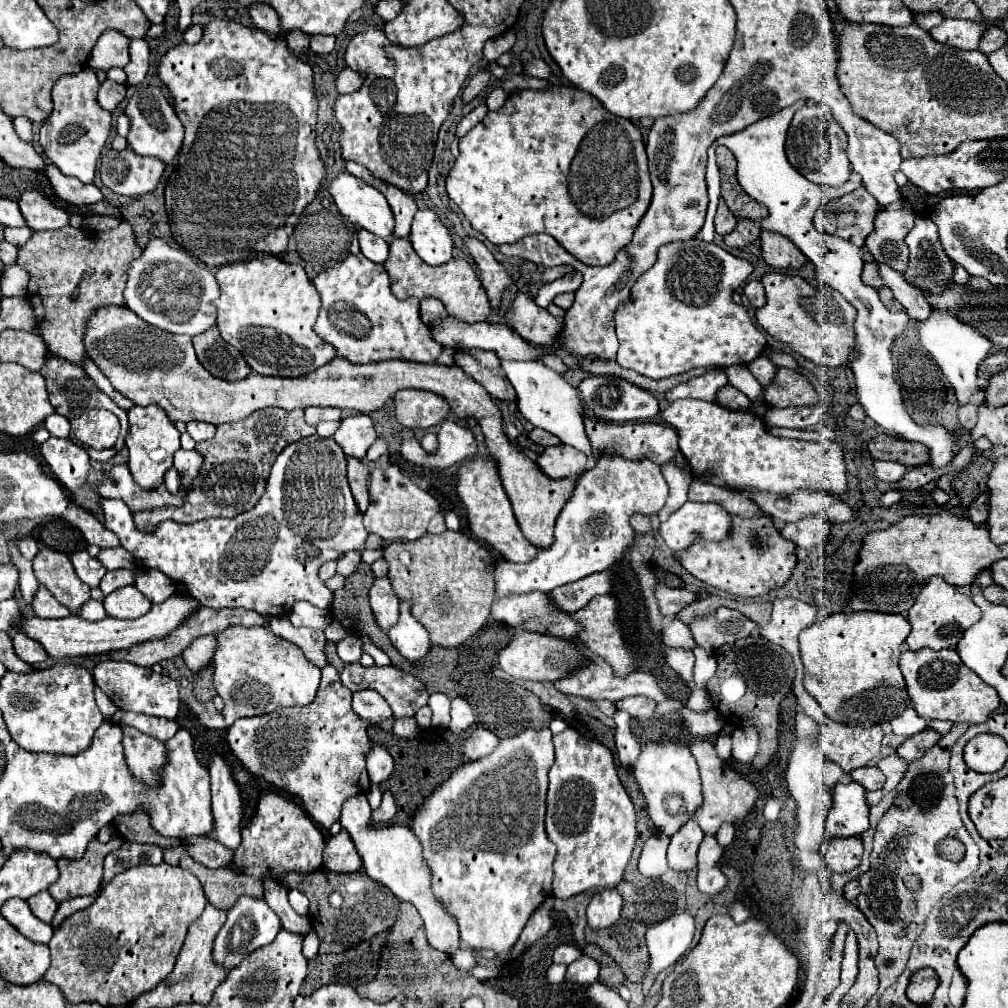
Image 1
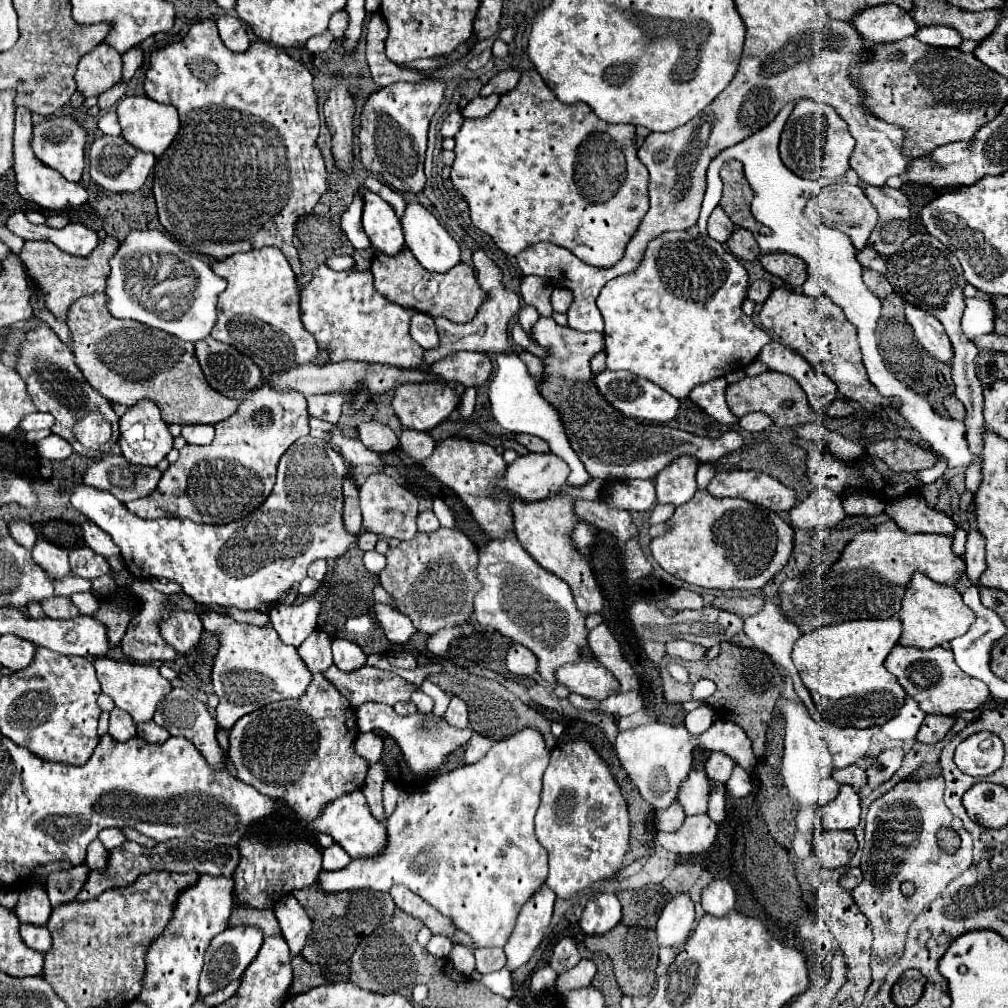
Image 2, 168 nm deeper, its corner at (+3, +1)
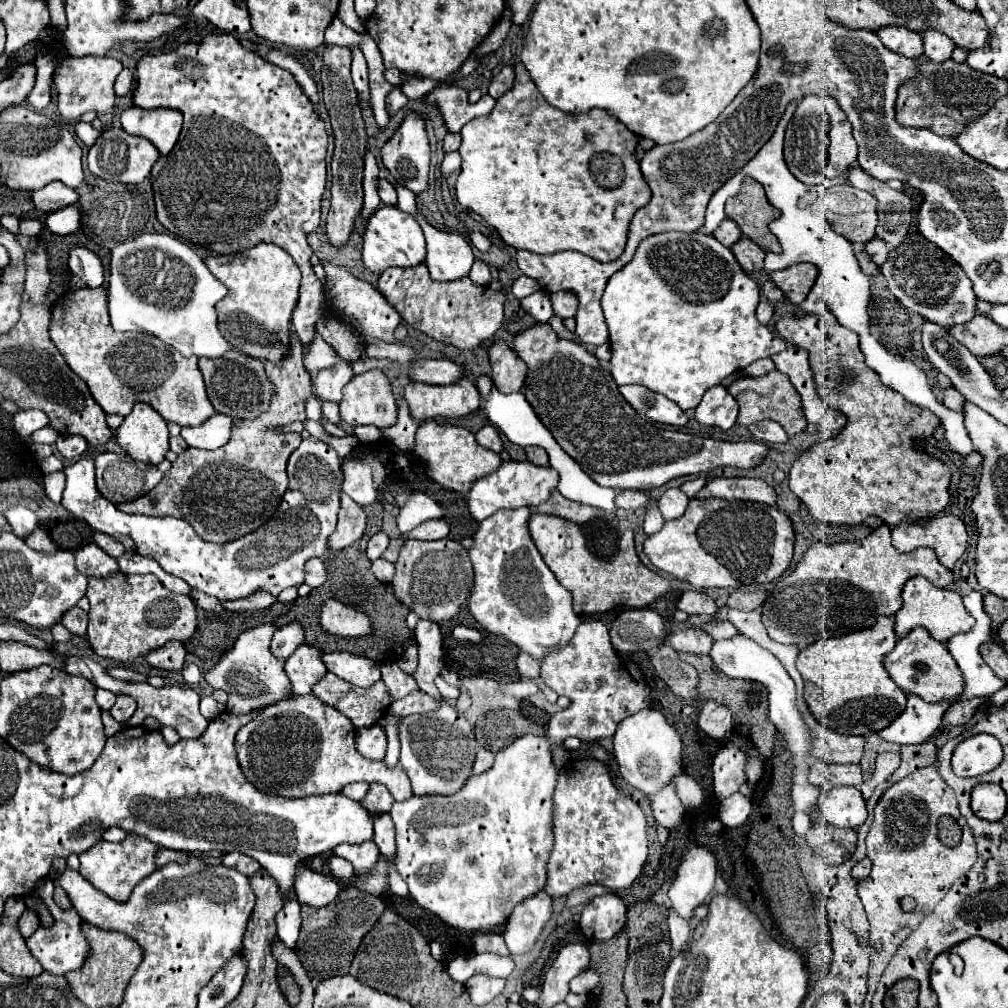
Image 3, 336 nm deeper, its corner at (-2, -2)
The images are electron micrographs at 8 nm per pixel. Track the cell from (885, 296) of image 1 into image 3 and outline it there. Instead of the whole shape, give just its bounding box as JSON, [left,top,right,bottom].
[855,250,879,276]

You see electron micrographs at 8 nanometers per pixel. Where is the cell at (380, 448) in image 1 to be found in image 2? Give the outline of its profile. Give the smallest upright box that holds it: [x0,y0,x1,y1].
[358,421,398,453]

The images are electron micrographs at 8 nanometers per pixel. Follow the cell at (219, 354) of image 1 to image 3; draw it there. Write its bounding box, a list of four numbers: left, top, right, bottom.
[199,350,273,418]

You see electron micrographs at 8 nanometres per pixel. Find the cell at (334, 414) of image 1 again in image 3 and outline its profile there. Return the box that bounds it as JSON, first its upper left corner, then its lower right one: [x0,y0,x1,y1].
[313,362,353,402]

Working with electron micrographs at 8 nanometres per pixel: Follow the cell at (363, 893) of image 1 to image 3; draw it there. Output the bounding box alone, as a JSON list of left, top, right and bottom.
[295,888,387,982]

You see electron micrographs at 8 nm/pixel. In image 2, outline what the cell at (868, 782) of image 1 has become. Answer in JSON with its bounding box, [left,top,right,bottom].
[832,765,866,789]

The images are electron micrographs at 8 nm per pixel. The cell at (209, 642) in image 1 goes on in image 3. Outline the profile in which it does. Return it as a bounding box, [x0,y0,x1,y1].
[87,574,197,662]

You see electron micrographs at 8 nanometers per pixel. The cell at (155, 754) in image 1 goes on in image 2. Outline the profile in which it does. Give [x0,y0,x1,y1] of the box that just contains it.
[108,707,136,741]

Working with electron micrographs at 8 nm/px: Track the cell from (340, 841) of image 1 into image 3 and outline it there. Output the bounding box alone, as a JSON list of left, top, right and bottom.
[329,856,353,880]

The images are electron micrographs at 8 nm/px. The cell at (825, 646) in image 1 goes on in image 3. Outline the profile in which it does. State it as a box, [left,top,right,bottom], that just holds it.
[797,616,905,734]

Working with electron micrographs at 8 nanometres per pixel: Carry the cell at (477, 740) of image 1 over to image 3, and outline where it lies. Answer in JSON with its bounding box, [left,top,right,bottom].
[473,748,493,774]

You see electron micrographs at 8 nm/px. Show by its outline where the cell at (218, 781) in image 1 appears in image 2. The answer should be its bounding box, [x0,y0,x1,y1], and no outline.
[154,687,226,769]

